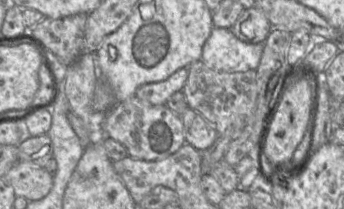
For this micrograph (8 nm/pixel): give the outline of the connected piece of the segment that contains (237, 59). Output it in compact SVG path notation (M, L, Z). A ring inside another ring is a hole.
M213 27L203 45L201 61L218 72L256 70L264 43L248 44L239 40L231 29Z

